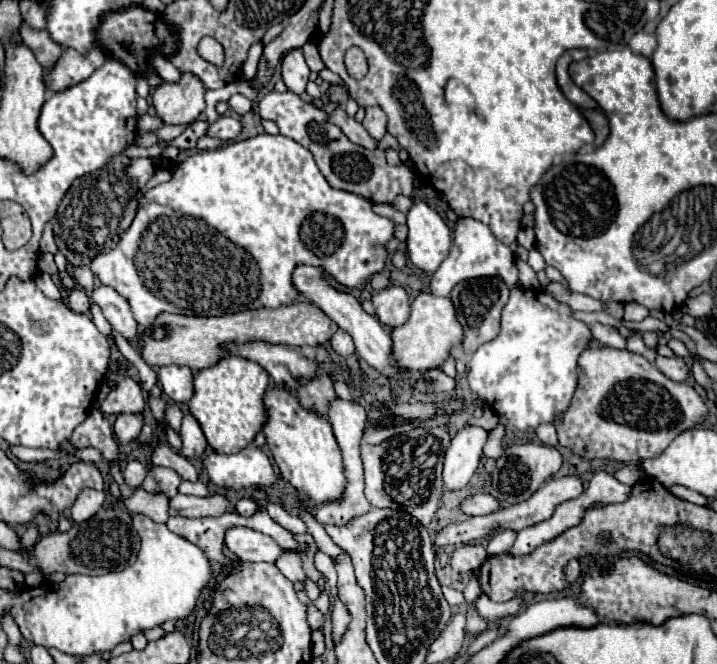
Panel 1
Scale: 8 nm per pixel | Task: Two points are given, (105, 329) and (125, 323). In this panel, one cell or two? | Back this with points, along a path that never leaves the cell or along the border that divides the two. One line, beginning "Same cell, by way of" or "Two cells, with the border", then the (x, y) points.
Two cells, with the border (91, 302), (98, 304), (101, 307), (101, 310), (103, 311), (105, 318), (107, 318), (109, 324), (113, 326), (113, 330)

